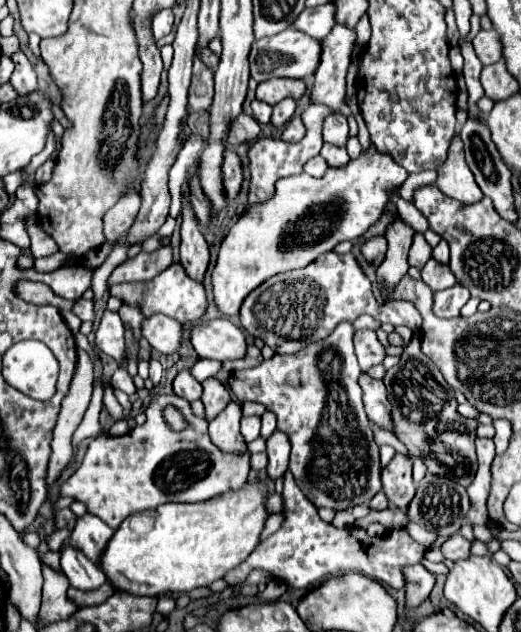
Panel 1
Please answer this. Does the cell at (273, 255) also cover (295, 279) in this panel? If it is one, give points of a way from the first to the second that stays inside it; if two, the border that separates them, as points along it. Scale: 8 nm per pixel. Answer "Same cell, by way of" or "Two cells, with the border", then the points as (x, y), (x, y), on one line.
Two cells, with the border (237, 319), (242, 302), (245, 301), (246, 296), (258, 286), (261, 286), (262, 282), (282, 272), (305, 268), (318, 256), (333, 251)

